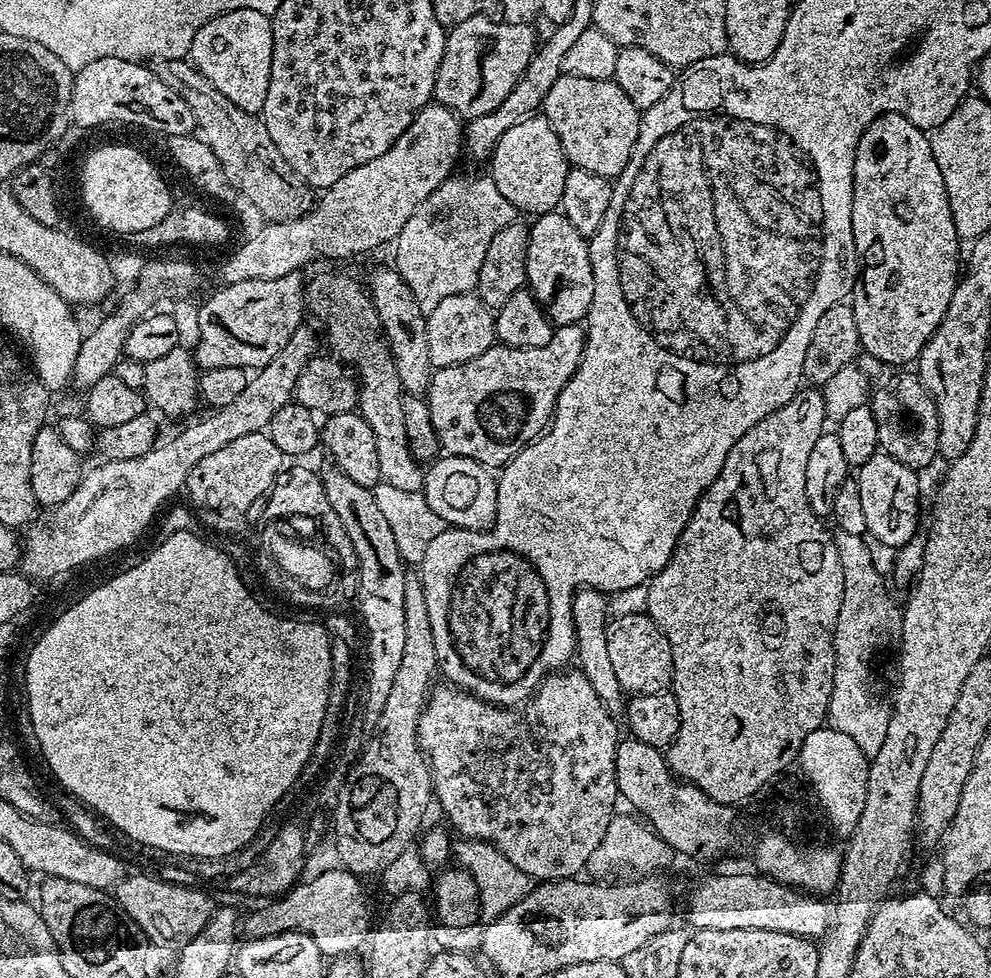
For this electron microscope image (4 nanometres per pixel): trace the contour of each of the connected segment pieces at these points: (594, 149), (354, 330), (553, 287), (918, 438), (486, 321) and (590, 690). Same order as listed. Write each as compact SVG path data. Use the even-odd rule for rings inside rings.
M561 74L558 78L558 82L554 82L554 86L550 86L550 94L546 94L546 98L542 105L542 115L545 120L550 122L554 134L558 134L558 142L562 146L564 157L566 157L571 167L590 170L599 176L615 178L620 175L620 171L624 169L626 162L630 162L630 154L638 142L638 130L640 129L640 117L642 112L641 109L634 106L634 102L630 102L630 98L626 98L626 94L622 94L622 90L616 85L615 79L595 80L594 78L574 78L573 76L565 76Z
M320 272L313 280L307 281L306 308L311 315L313 312L318 319L324 320L324 328L328 331L328 344L333 348L331 351L343 360L345 365L351 366L358 377L358 411L366 418L366 422L370 422L370 430L374 430L374 442L378 442L381 481L396 487L397 490L423 492L425 469L411 453L410 443L407 441L405 421L402 418L403 398L398 382L398 370L394 370L394 358L380 330L372 297L368 295L361 283L359 285L354 277L347 276L344 272Z
M557 210L543 212L535 217L528 228L526 246L526 288L548 311L553 325L580 324L594 302L594 270L590 262L588 240L574 230L570 218Z
M915 371L897 372L900 373L890 377L881 388L873 387L870 392L870 407L878 425L879 451L890 454L890 458L898 458L898 462L906 466L923 470L932 459L937 459L940 451L938 412Z
M475 291L446 298L434 311L427 313L427 318L426 338L430 342L430 362L433 369L470 362L470 358L478 358L478 354L490 350L497 343L496 316L493 309L488 308Z
M557 670L545 676L543 682L540 683L540 687L532 693L530 702L525 703L523 706L504 707L499 704L489 704L487 700L480 700L472 693L464 691L463 688L455 687L447 682L437 683L429 691L427 700L424 701L424 709L418 718L418 730L416 731L420 739L420 749L427 756L428 767L432 770L432 795L435 803L437 805L440 803L445 818L452 820L453 829L451 828L451 831L453 833L455 833L454 831L464 831L460 832L464 834L475 833L472 831L475 830L476 824L468 819L475 812L484 812L484 824L492 829L488 833L483 833L482 839L498 850L502 850L502 854L506 854L506 858L510 858L510 862L514 862L514 866L518 866L518 870L522 870L536 882L571 880L579 877L587 869L590 854L594 854L594 850L598 850L598 846L605 843L606 837L609 835L608 827L612 824L612 815L616 812L616 800L618 801L616 751L620 745L622 733L616 729L617 717L612 716L606 710L606 706L602 706L602 698L598 698L598 694L594 694L594 686L590 686L590 682L585 678L583 672L579 670L568 671ZM503 736L504 780L500 780L500 739Z

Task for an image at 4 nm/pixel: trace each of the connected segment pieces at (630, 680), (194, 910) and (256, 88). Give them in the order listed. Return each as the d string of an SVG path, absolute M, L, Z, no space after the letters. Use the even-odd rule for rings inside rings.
M647 612L640 614L627 614L626 617L612 616L608 621L606 630L606 651L610 654L610 663L614 666L614 674L623 686L625 693L638 696L649 696L659 692L669 691L672 687L672 655L670 642L666 634L662 634L660 627L653 622Z
M125 875L114 889L114 899L120 905L121 913L131 923L137 924L148 943L157 949L178 950L186 942L190 942L190 938L194 938L194 934L202 930L202 926L206 926L214 911L214 904L208 901L206 893L199 892L196 888L187 888L184 884L155 880L152 876Z
M249 8L230 10L226 14L210 18L200 27L198 34L194 34L190 63L221 94L226 94L226 98L230 98L234 106L253 114L260 114L263 113L266 90L270 86L273 50L272 16Z

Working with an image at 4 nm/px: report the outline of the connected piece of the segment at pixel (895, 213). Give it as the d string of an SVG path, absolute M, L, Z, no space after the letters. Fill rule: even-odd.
M887 112L874 118L858 142L852 175L852 233L858 279L850 293L850 303L861 349L884 364L911 365L920 359L920 351L938 330L946 306L954 298L956 281L962 272L961 257L956 257L962 241L954 230L946 182L942 182L942 170L934 162L929 133L902 114Z

